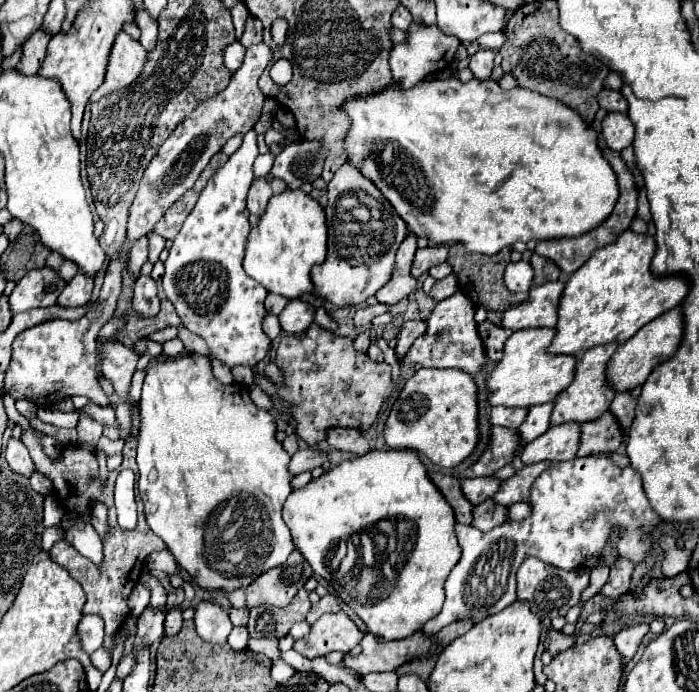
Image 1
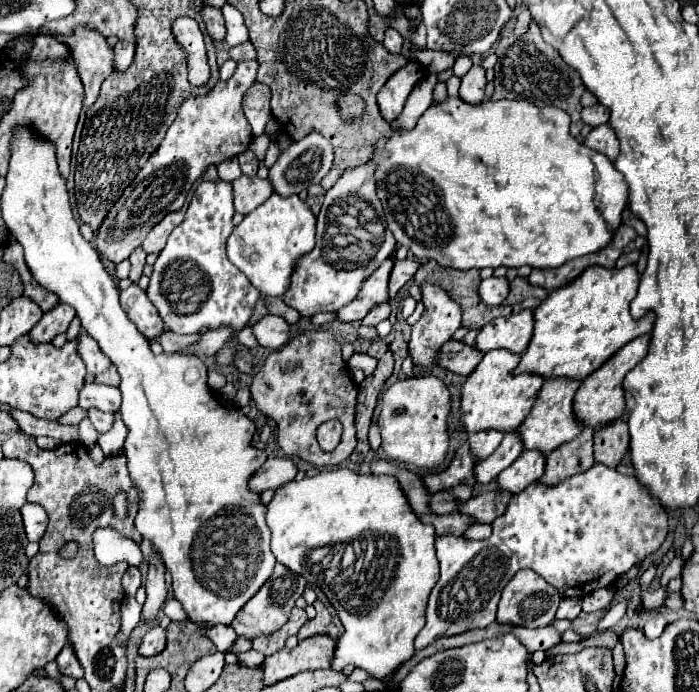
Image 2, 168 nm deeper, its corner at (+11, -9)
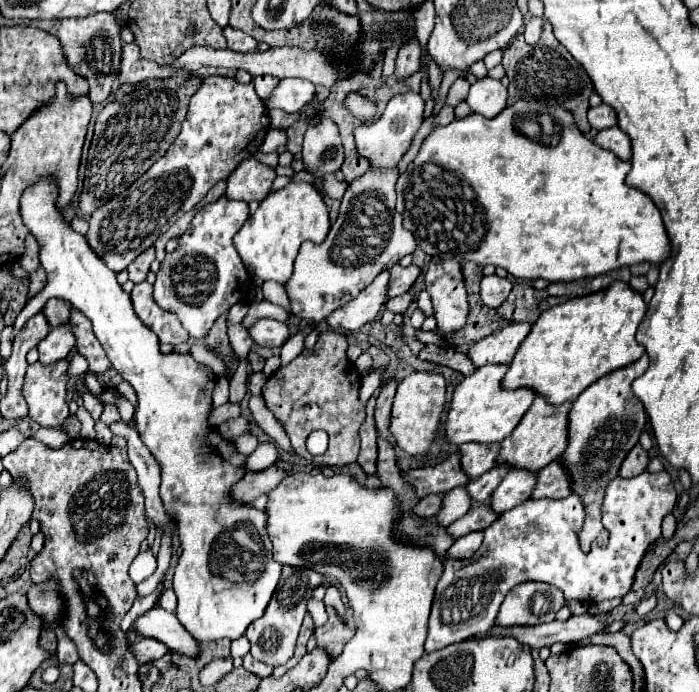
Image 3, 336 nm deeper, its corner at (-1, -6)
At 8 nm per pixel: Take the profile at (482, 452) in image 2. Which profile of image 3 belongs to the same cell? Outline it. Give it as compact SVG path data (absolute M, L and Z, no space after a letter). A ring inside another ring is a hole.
M464 443L460 451L462 451L462 469L470 479L476 479L496 465L500 443Z

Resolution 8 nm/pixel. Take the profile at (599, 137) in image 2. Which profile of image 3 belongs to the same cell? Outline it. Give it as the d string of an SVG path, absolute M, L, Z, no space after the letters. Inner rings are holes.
M608 127L598 131L598 135L594 137L594 143L602 149L612 151L616 157L624 161L630 159L630 139L624 131L620 131L620 127Z

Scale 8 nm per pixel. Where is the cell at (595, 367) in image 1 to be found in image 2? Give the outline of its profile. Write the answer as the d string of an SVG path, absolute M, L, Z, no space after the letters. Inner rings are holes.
M548 378L542 384L530 414L516 428L524 450L538 450L542 454L548 454L548 452L556 450L560 444L570 442L572 438L576 438L582 432L582 426L578 424L576 416L574 416L574 410L572 410L572 400L574 400L574 394L576 394L578 386L580 386L580 382L568 380L568 378Z

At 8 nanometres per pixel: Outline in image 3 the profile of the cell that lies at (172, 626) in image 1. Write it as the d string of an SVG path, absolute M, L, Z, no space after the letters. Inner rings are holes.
M142 639L138 643L132 643L132 651L136 651L136 659L138 663L146 663L146 661L154 661L154 659L160 659L164 655L168 655L168 647L156 639Z

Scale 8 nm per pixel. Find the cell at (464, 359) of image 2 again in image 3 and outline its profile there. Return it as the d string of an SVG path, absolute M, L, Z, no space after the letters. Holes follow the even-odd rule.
M426 345L418 357L432 361L432 363L438 363L438 365L448 365L448 367L464 373L464 375L472 375L476 371L476 365L468 359L468 355L460 353L452 347L444 349L444 347L436 347L436 345Z

